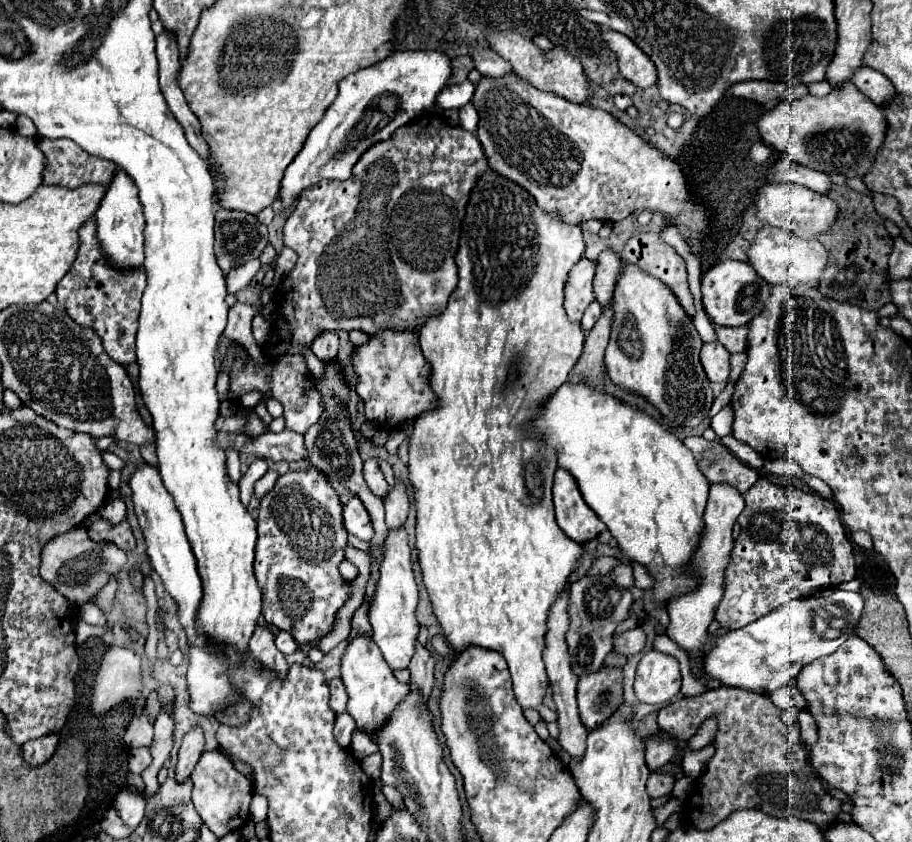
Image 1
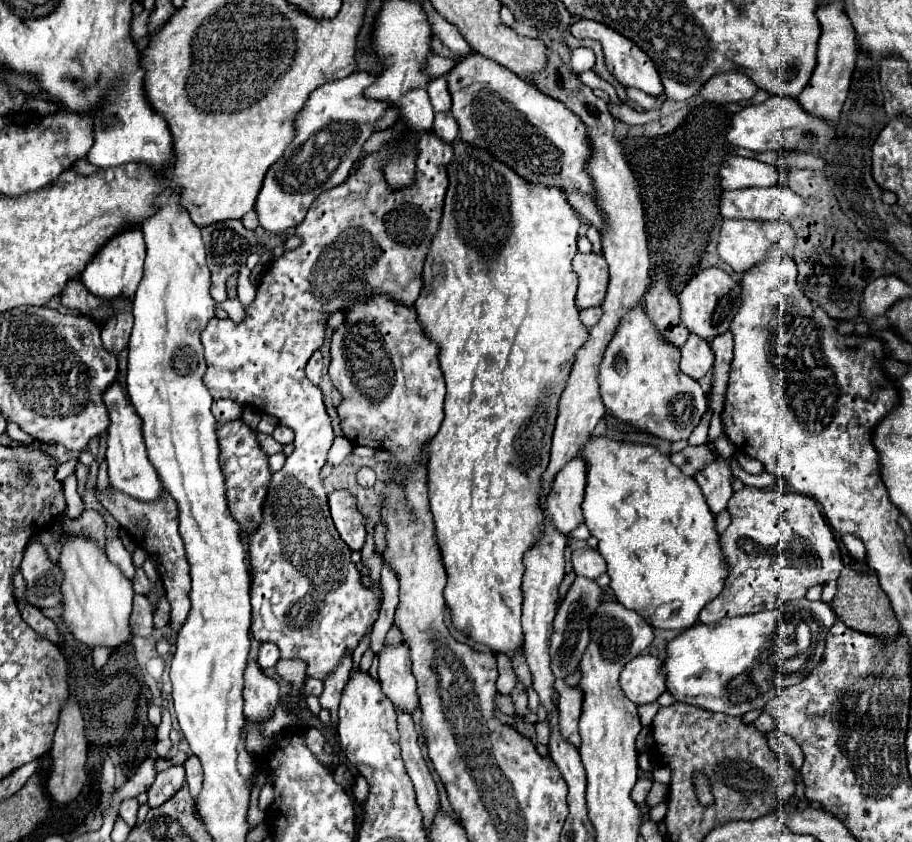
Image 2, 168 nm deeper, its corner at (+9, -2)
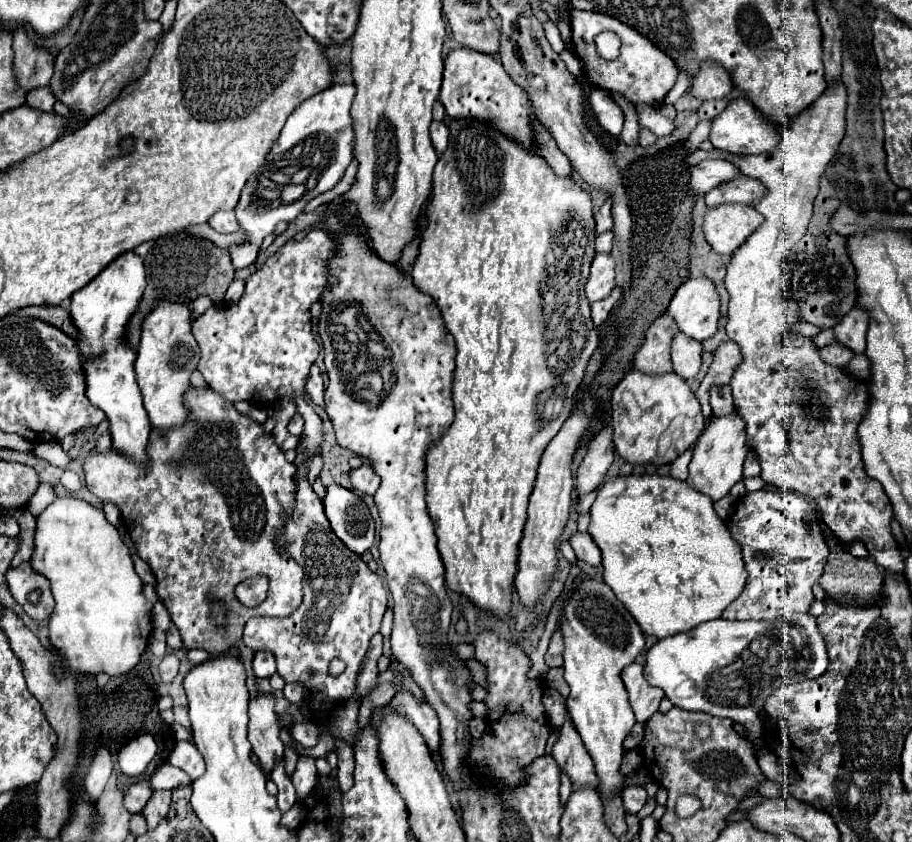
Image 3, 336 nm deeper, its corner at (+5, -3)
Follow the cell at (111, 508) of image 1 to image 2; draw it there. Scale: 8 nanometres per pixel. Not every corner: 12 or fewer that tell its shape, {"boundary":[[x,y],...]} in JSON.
{"boundary":[[97,510],[65,516],[61,528],[91,536],[105,550],[107,524]]}

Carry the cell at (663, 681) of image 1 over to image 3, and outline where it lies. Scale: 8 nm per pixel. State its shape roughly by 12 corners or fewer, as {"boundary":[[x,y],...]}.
{"boundary":[[631,663],[621,671],[635,719],[645,723],[663,699],[651,687],[643,667]]}

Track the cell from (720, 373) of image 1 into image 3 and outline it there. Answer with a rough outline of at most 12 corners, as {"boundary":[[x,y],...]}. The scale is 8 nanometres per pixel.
{"boundary":[[677,333],[671,341],[673,371],[683,379],[701,367],[701,343]]}

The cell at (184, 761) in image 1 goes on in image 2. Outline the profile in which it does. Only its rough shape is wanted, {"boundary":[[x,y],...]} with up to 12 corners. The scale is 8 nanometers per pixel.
{"boundary":[[181,764],[155,776],[149,806],[167,802],[185,782]]}

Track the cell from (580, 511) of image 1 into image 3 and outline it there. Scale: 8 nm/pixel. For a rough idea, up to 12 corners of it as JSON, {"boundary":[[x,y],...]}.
{"boundary":[[603,427],[577,469],[577,495],[597,489],[615,459]]}

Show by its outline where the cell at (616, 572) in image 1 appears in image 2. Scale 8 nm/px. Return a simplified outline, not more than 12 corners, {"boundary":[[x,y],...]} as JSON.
{"boundary":[[575,550],[577,576],[597,580],[607,562],[597,550]]}

